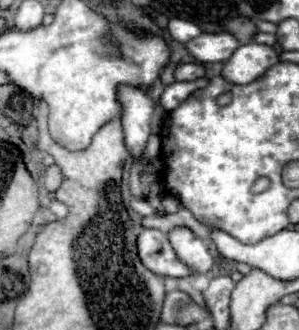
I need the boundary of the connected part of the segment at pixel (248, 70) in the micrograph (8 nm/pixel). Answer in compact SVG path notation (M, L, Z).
M246 43L238 47L224 63L222 77L234 85L246 85L264 75L276 61L278 55L272 47L260 43Z

